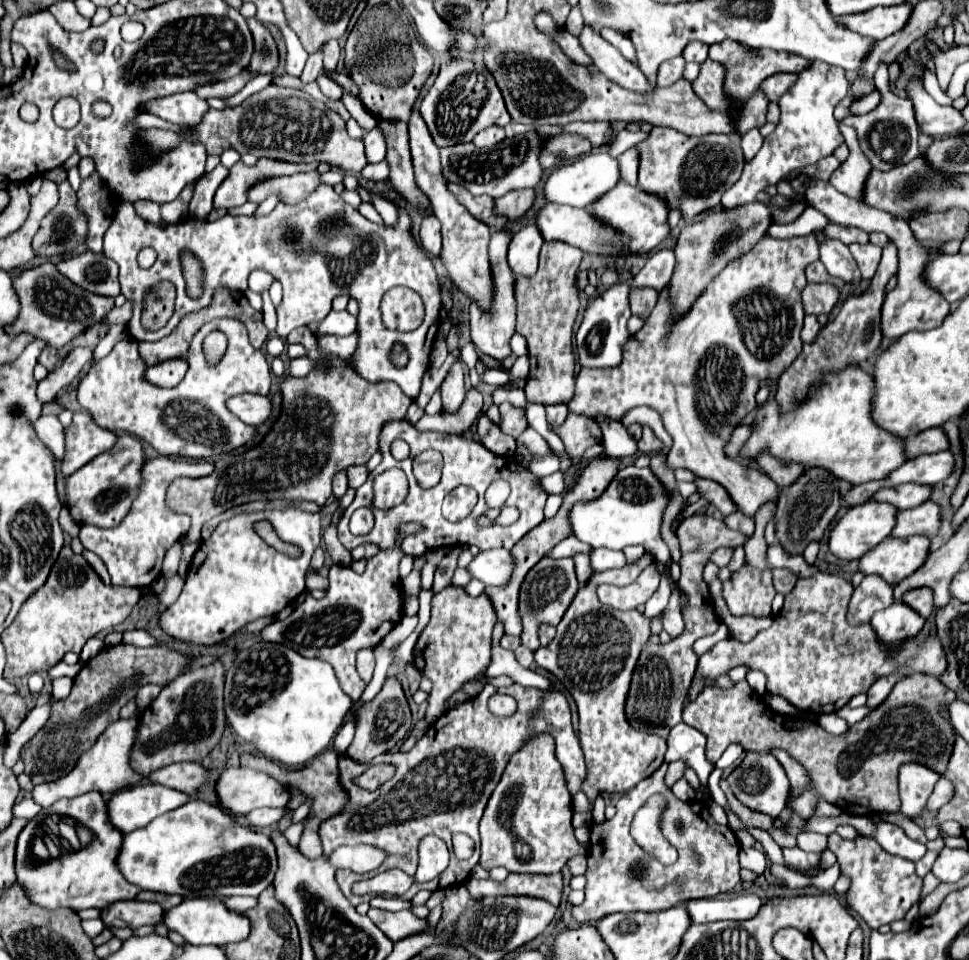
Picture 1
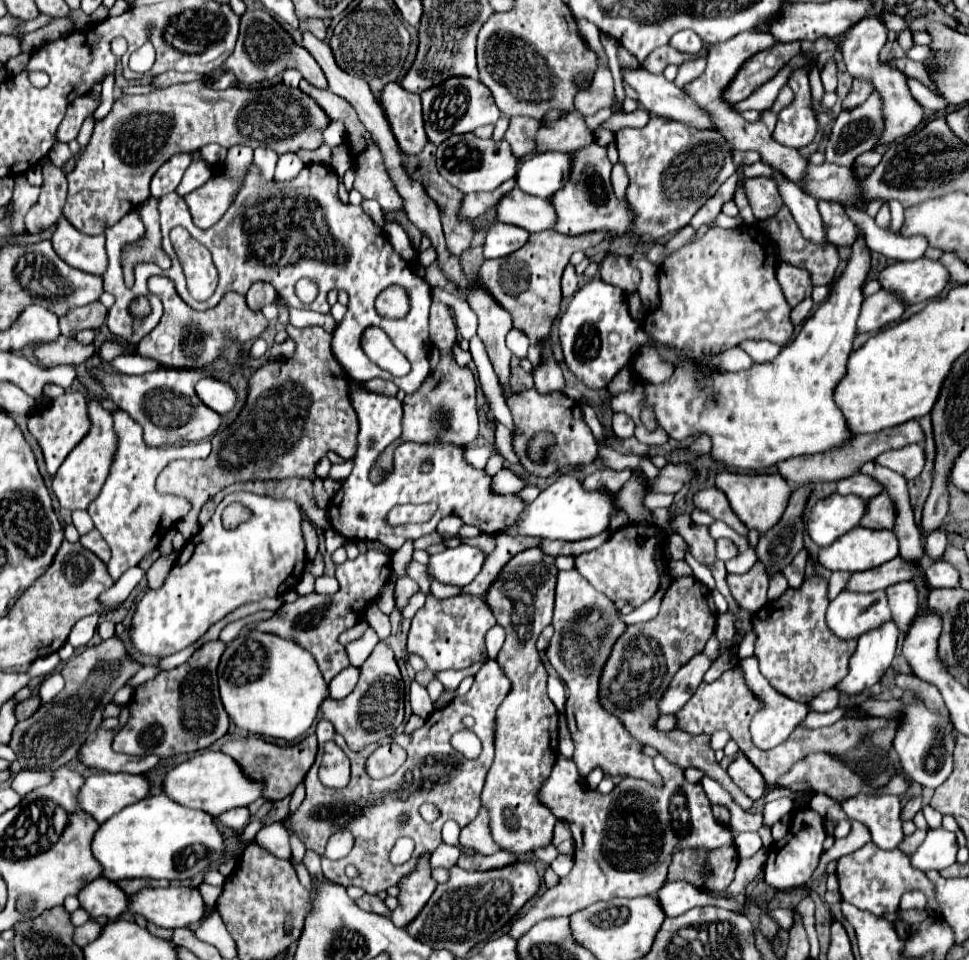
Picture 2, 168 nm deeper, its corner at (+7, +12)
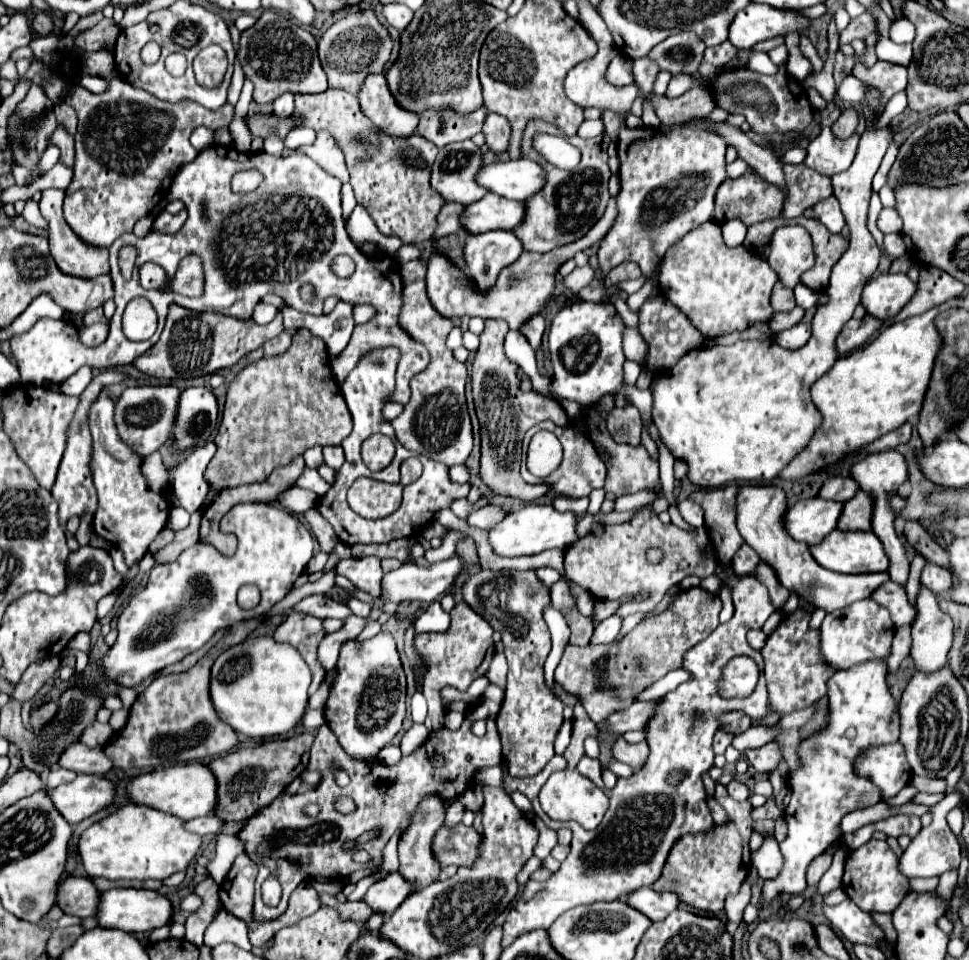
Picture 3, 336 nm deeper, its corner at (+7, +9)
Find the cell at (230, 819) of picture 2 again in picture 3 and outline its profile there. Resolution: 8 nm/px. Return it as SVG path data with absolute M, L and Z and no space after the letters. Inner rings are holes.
M206 815L206 817L200 817L200 819L192 819L186 823L190 831L198 833L198 835L216 835L224 829L224 821L214 817L214 815Z

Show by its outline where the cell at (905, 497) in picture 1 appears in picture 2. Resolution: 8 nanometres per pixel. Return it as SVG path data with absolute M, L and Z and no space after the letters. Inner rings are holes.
M854 474L850 478L842 478L836 486L838 486L836 488L838 494L854 494L862 500L874 498L874 494L882 492L882 486L878 486L878 482L874 482L874 478L866 474Z

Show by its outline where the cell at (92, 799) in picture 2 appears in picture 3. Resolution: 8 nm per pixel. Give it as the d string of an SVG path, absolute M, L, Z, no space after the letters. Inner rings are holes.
M78 775L72 783L48 793L70 825L78 825L98 811L112 809L116 803L116 785L102 775Z

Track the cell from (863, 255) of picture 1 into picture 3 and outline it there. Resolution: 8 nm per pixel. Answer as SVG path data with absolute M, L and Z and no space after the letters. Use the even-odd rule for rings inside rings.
M828 197L828 199L822 199L818 201L818 205L810 207L804 211L804 217L814 217L818 219L820 223L826 225L826 229L830 229L830 233L838 235L842 229L844 229L844 215L840 211L840 205L836 201L836 197Z

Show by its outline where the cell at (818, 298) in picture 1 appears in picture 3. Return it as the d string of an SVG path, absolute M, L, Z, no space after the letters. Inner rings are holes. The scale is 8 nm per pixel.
M778 281L774 285L774 291L772 291L772 307L776 311L792 311L796 307L796 299L794 299L794 291L792 289L786 289L782 285L782 281Z

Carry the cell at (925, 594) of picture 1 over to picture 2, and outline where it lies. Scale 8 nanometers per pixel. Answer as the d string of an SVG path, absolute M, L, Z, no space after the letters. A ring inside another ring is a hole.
M912 582L892 584L890 588L886 588L886 596L888 596L890 610L892 610L892 618L900 634L904 634L916 616L918 594L914 594L914 584Z

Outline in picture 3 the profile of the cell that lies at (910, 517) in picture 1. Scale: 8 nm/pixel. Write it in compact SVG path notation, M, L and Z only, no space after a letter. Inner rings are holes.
M858 491L854 499L844 503L838 529L840 531L870 531L872 529L872 513L874 499L866 491Z

